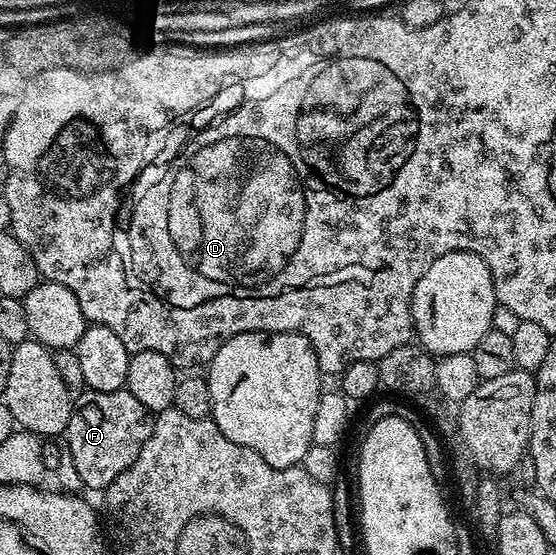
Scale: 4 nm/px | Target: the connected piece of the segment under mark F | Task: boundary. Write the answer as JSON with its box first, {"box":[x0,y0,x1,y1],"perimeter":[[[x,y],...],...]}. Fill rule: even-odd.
{"box":[66,387,153,490],"perimeter":[[[127,387],[118,391],[88,389],[75,398],[70,423],[66,430],[66,445],[74,457],[74,464],[81,475],[85,490],[108,488],[142,451],[142,443],[152,430],[153,414],[148,412]],[[81,396],[81,397],[80,397]]]}

